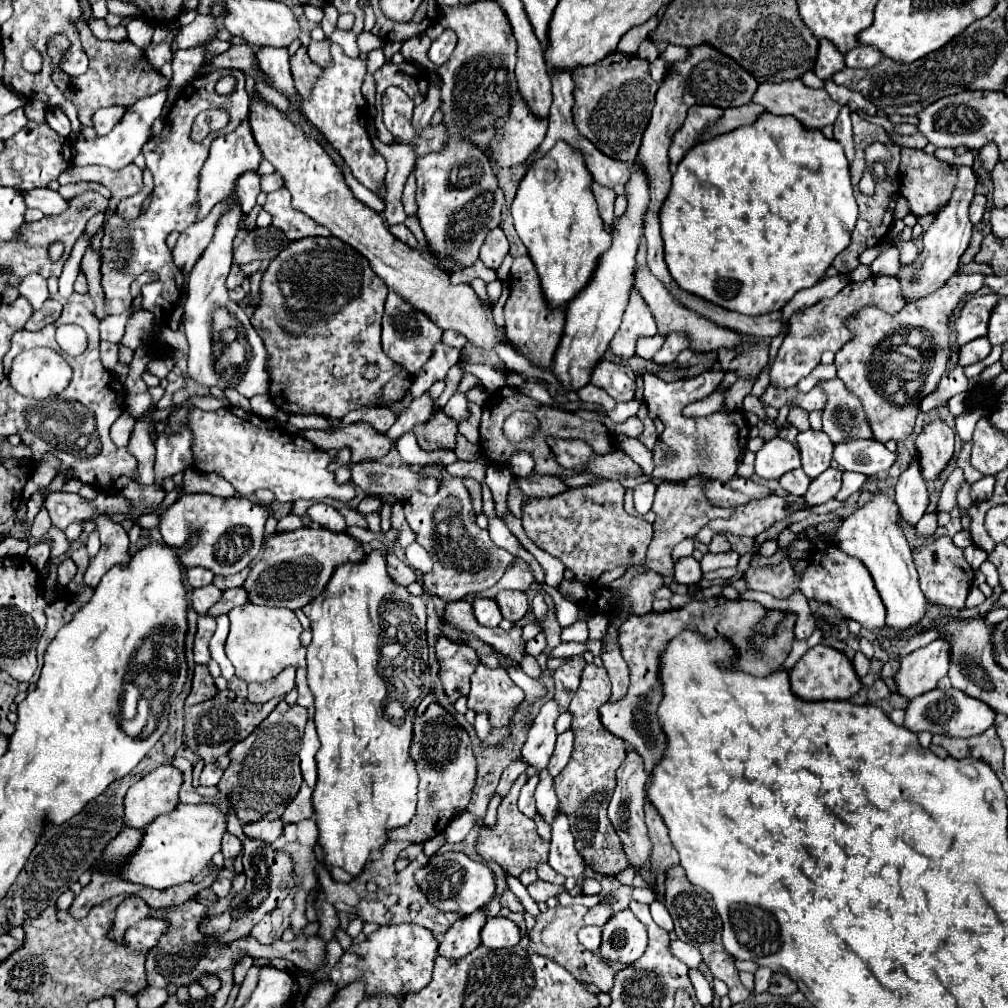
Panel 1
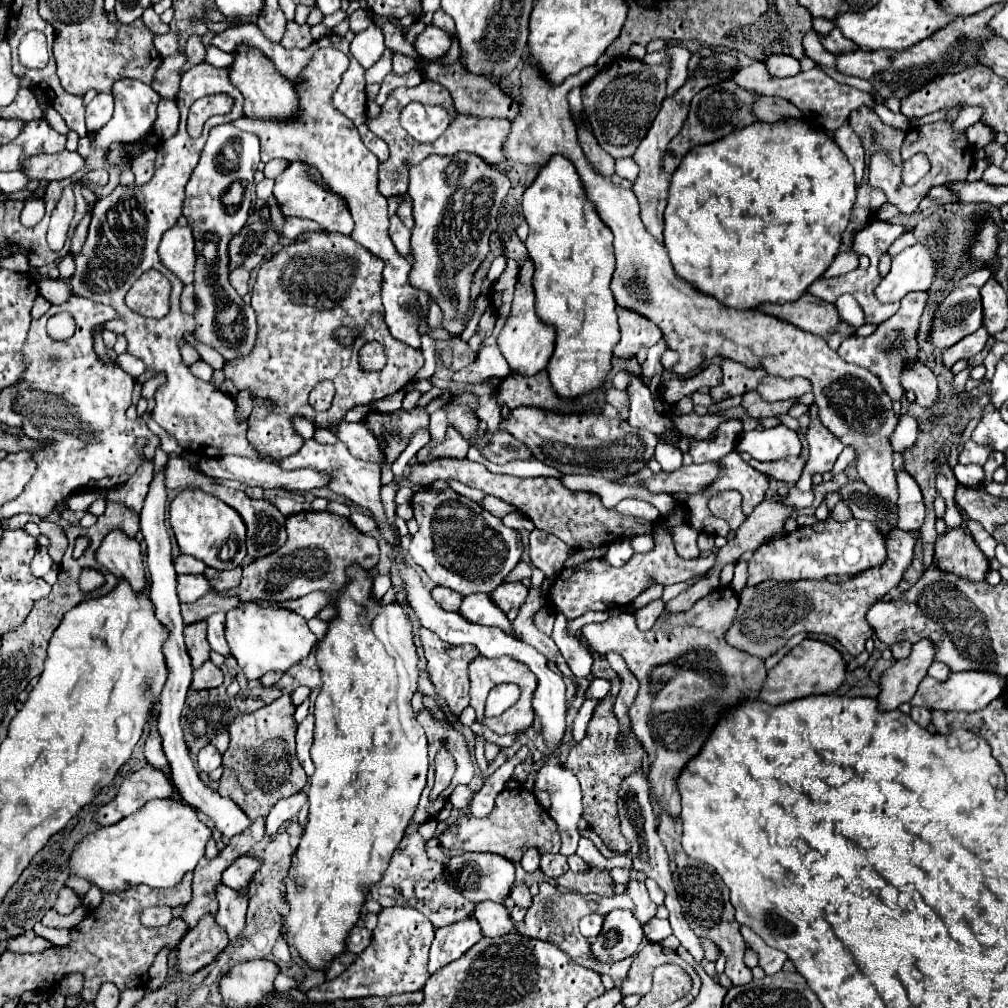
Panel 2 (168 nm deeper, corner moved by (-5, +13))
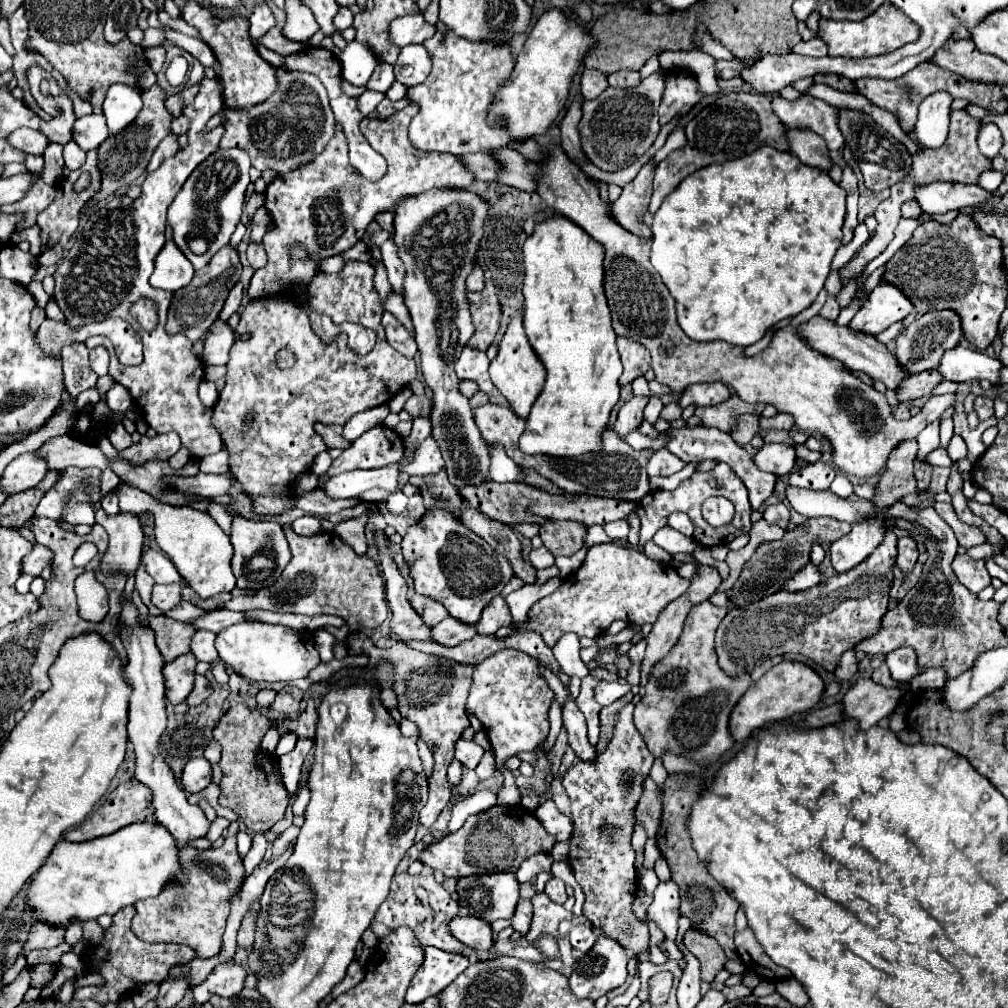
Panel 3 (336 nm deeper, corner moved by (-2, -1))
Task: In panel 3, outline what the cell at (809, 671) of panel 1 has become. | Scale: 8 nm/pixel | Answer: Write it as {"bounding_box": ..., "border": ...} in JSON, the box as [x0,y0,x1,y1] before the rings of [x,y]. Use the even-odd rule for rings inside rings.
{"bounding_box":[730,660,826,742],"border":[[[784,660],[784,662],[776,664],[776,666],[772,666],[758,682],[754,682],[746,690],[742,700],[732,710],[730,732],[734,734],[734,738],[738,742],[742,742],[752,732],[766,726],[768,722],[788,720],[792,716],[798,716],[798,714],[804,714],[804,712],[812,710],[822,700],[824,690],[826,690],[826,684],[824,684],[824,680],[820,678],[820,674],[814,668],[810,668],[810,666],[802,664],[802,662]]]}

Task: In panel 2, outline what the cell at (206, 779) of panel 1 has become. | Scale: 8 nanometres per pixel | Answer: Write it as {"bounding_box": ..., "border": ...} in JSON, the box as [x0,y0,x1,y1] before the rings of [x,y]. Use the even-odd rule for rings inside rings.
{"bounding_box":[197,744,221,772],"border":[[[207,744],[199,750],[197,754],[197,766],[203,772],[213,772],[215,768],[221,766],[221,754],[217,752],[217,748],[213,744]]]}

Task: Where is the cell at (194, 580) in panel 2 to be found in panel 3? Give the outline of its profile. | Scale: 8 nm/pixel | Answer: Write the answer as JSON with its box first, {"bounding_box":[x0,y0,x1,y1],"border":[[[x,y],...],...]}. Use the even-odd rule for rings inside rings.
{"bounding_box":[152,584,182,612],"border":[[[156,584],[152,590],[152,604],[162,612],[168,612],[182,602],[180,590],[182,590],[180,584],[166,584],[166,586]]]}

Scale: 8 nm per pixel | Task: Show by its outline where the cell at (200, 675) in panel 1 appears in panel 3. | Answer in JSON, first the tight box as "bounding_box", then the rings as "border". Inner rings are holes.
{"bounding_box":[186,676,214,706],"border":[[[196,676],[196,684],[194,684],[194,690],[190,692],[190,696],[186,698],[186,702],[188,702],[188,706],[200,706],[210,694],[214,692],[214,688],[212,688],[212,684],[210,684],[210,680],[206,678],[206,676]]]}

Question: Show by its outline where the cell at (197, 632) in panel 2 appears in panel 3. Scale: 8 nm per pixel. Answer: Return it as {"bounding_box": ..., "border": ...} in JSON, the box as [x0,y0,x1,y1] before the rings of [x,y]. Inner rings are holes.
{"bounding_box":[164,654,198,704],"border":[[[182,654],[176,660],[172,660],[170,664],[164,666],[164,684],[166,684],[166,698],[170,700],[170,704],[178,704],[182,700],[188,698],[188,694],[194,688],[194,676],[196,676],[196,664],[198,660],[194,660],[194,654]]]}

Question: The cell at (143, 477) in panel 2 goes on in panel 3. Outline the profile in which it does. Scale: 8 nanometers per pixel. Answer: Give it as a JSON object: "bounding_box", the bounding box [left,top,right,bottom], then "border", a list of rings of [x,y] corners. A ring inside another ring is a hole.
{"bounding_box":[96,510,144,576],"border":[[[104,510],[96,512],[96,522],[102,524],[110,536],[110,546],[108,552],[102,558],[102,572],[110,574],[110,572],[124,572],[126,576],[134,574],[138,564],[140,564],[140,554],[142,554],[142,540],[144,540],[144,532],[140,526],[140,520],[134,512],[118,512],[116,516],[108,516]]]}

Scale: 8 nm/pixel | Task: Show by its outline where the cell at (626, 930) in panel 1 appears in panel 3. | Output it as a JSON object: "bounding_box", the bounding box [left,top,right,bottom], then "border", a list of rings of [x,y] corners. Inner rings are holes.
{"bounding_box":[568,936,628,998],"border":[[[600,936],[594,948],[574,964],[574,972],[568,978],[570,990],[578,998],[600,998],[602,994],[624,984],[628,970],[628,954],[622,944]]]}

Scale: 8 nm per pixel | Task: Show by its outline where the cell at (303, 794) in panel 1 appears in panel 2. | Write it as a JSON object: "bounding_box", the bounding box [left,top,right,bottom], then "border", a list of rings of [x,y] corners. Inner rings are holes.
{"bounding_box":[265,792,307,836],"border":[[[301,792],[301,794],[293,794],[293,798],[285,798],[285,800],[277,802],[265,818],[265,836],[273,836],[281,828],[281,824],[285,824],[293,816],[297,816],[297,812],[305,800],[307,800],[307,794]]]}

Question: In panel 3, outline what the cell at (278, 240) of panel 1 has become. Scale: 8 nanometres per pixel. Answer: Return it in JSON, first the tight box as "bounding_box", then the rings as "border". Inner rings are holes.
{"bounding_box":[166,246,242,342],"border":[[[234,246],[222,248],[210,260],[210,264],[206,268],[202,268],[194,274],[192,282],[186,288],[180,288],[174,292],[174,300],[168,310],[166,330],[170,334],[184,334],[192,342],[200,340],[204,336],[204,332],[212,326],[212,322],[218,318],[218,314],[224,306],[224,300],[226,300],[230,288],[234,288],[234,284],[240,280],[240,274],[242,274],[242,264],[240,264],[238,250]]]}

